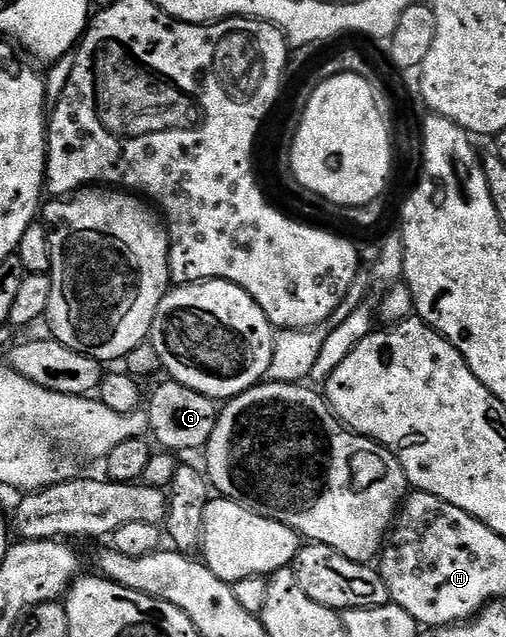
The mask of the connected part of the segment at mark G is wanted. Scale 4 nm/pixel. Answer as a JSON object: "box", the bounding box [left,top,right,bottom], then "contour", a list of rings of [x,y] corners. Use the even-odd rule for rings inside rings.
{"box":[146,379,218,454],"contour":[[[165,379],[165,384],[160,384],[152,392],[152,397],[146,400],[146,424],[150,429],[151,439],[157,445],[161,444],[161,449],[167,450],[172,454],[181,454],[180,452],[196,452],[207,449],[208,440],[214,434],[214,426],[218,415],[217,401],[212,400],[206,394],[198,394],[198,390],[190,390],[190,386],[179,384],[177,380]]]}

